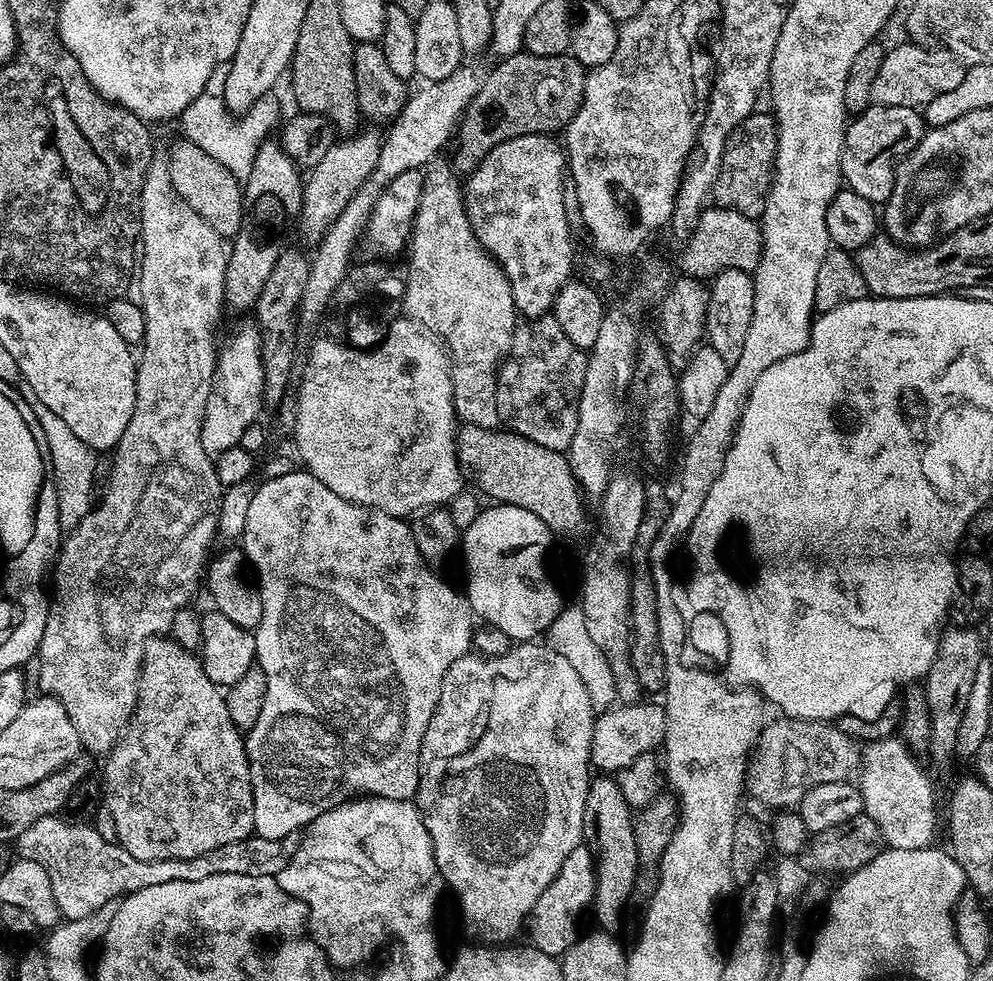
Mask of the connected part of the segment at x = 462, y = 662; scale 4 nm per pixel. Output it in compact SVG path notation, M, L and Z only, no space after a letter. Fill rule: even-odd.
M520 642L509 648L506 654L501 656L481 656L479 654L469 654L458 658L458 662L454 662L450 666L450 670L446 670L444 680L440 684L440 697L438 698L438 706L436 712L432 716L430 726L424 735L422 742L422 750L420 751L420 777L418 778L418 786L414 803L420 810L420 816L424 820L426 830L432 839L432 849L434 850L434 858L438 862L438 870L444 875L444 883L449 893L456 895L456 900L460 903L460 916L464 919L464 924L477 936L480 942L508 942L516 931L525 927L526 921L532 911L534 902L538 902L538 898L542 894L542 890L546 890L546 886L550 886L550 882L554 882L554 878L558 874L558 870L562 870L562 862L566 862L570 850L581 847L582 837L584 835L584 811L586 810L586 794L588 793L588 785L590 783L590 758L591 758L591 738L592 725L594 721L594 709L591 704L590 696L587 694L582 679L578 678L577 671L573 669L562 655L556 654L554 650L548 648L544 642Z

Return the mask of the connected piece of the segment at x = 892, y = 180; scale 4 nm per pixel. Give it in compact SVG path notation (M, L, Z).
M873 104L844 130L844 149L840 159L840 174L843 183L851 191L862 194L871 204L880 206L892 196L896 184L898 165L905 156L920 145L926 131L926 121L915 108Z

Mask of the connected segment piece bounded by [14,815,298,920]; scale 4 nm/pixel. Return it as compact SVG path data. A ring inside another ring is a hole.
M54 815L34 822L14 841L14 848L23 859L38 862L46 870L64 920L86 918L102 910L102 906L119 901L129 892L137 892L146 886L162 886L162 882L199 882L214 874L276 878L296 853L298 843L295 835L275 840L253 834L238 842L226 842L226 846L206 850L206 854L198 858L146 862L142 858L134 858L134 854L126 851L120 843L102 838L92 824L77 824L71 819L60 819L59 815Z

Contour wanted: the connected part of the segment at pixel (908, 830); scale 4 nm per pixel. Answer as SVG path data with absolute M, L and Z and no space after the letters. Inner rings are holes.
M899 737L876 740L860 752L856 785L862 794L863 813L878 823L885 843L894 849L929 847L935 841L933 838L938 826L938 818L932 808L932 782L910 755L911 749Z

